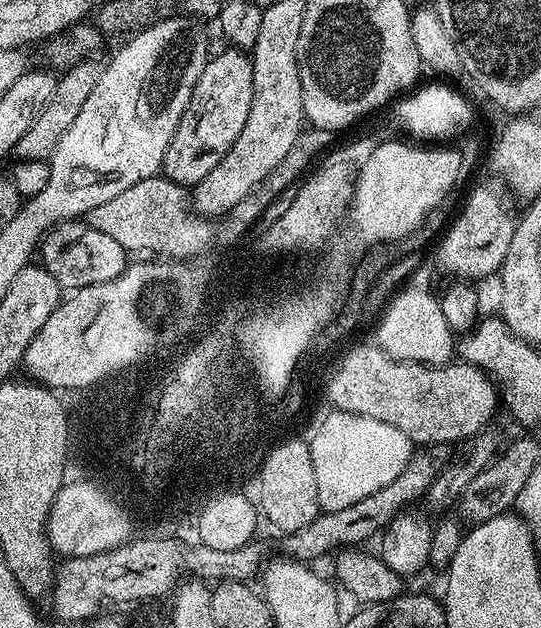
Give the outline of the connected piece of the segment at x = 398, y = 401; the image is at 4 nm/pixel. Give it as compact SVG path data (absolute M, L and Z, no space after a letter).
M379 346L356 347L348 351L340 359L340 364L332 371L328 384L324 387L324 395L337 411L350 415L370 417L374 421L382 421L406 433L413 444L420 443L458 443L472 439L493 421L492 414L498 407L497 384L484 371L471 367L462 361L452 361L447 365L429 365L426 363L404 363L400 359L392 359L381 351Z

